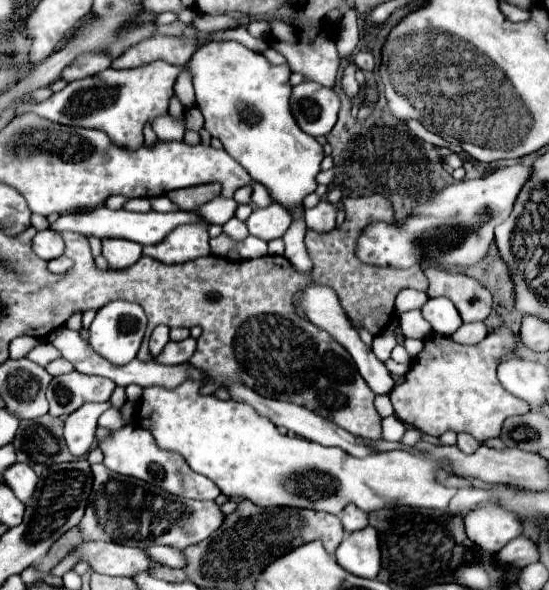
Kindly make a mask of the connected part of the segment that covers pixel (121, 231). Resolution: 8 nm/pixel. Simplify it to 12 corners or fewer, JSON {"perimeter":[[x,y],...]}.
{"perimeter":[[108,209],[64,213],[56,231],[96,239],[160,243],[196,213]]}

